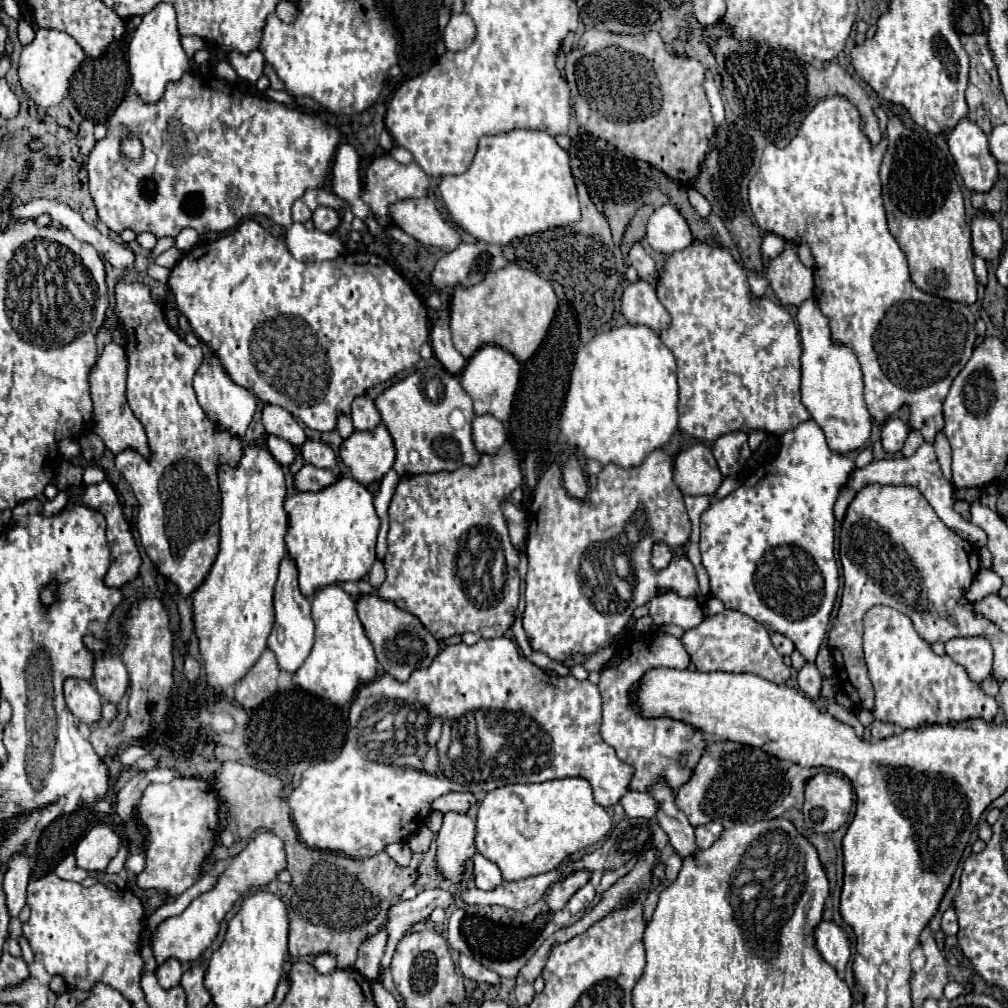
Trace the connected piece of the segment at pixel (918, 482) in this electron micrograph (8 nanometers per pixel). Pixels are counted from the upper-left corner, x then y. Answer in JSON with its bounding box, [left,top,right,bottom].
[848,442,988,548]

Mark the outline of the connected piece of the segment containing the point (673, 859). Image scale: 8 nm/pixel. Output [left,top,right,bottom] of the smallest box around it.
[658,854,682,882]

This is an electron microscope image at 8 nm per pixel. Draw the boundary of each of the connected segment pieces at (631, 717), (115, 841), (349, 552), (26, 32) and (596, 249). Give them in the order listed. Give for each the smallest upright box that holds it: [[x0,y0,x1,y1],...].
[[598,632,700,792],[76,824,120,872],[284,478,380,598],[18,20,34,46],[504,180,626,344]]

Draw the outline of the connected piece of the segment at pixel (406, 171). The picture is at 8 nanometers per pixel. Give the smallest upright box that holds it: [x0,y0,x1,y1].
[361,154,428,224]

